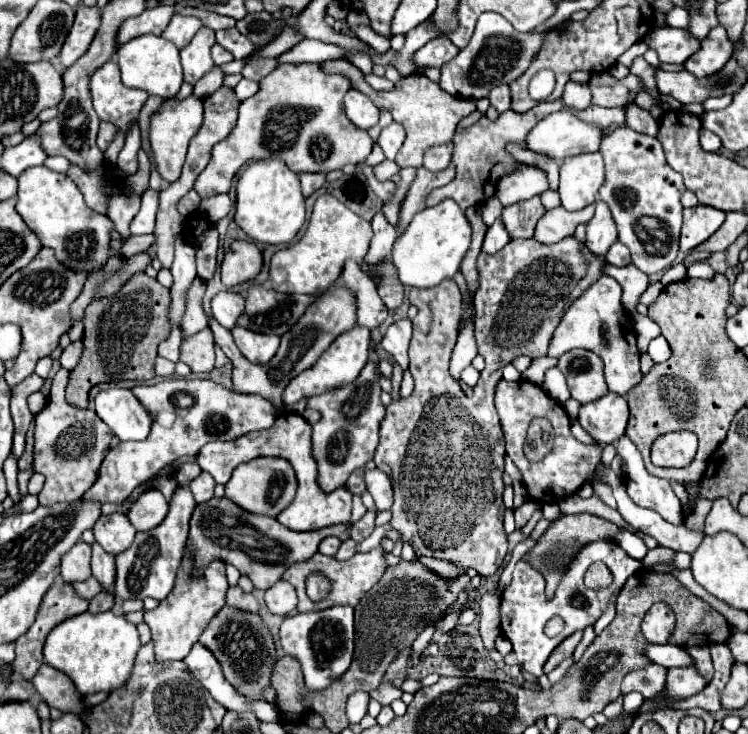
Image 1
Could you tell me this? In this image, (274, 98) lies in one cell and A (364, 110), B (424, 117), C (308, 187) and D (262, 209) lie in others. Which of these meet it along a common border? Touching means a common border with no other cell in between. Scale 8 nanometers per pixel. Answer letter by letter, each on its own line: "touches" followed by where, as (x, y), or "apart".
A: touches (347, 116)
B: touches (335, 74)
C: touches (312, 172)
D: touches (271, 158)

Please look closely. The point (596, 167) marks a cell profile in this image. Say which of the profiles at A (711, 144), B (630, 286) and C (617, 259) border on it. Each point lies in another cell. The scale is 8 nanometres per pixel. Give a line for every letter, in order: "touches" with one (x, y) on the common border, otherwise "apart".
A: apart
B: apart
C: apart

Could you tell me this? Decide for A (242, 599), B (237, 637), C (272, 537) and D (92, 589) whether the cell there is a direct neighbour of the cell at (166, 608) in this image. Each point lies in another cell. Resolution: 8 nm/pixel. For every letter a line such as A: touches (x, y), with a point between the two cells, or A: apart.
A: touches (225, 595)
B: touches (209, 622)
C: touches (204, 567)
D: apart

